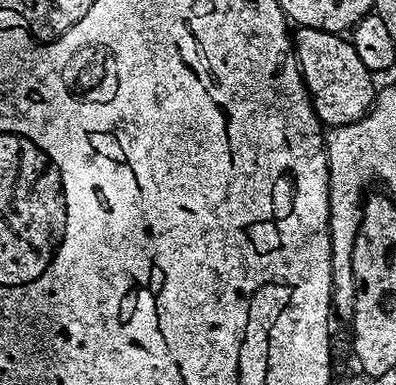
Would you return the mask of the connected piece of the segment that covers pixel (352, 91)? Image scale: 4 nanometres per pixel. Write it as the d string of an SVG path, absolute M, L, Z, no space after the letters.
M297 27L294 32L294 51L307 95L321 125L349 124L366 115L376 99L378 89L372 82L372 72L358 58L351 39L335 32Z

